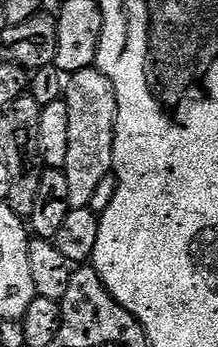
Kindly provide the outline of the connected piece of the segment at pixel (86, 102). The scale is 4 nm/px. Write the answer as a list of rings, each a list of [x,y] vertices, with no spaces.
[[[97,67],[69,73],[64,84],[64,99],[68,106],[68,158],[65,166],[68,178],[68,202],[71,208],[88,208],[96,186],[114,166],[114,127],[118,103],[110,79]]]

